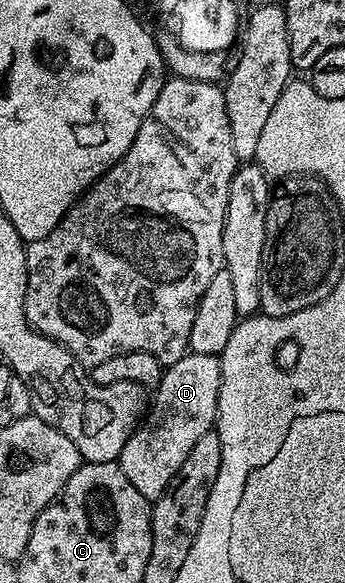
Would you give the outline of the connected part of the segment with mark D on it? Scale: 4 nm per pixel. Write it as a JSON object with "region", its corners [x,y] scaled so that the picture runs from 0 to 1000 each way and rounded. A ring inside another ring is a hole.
{"region":[[[557,602],[470,638],[438,674],[438,693],[400,727],[397,738],[368,753],[345,796],[357,815],[380,822],[391,842],[438,863],[478,847],[501,818],[530,801],[530,787],[554,780],[554,767],[629,727],[629,693],[641,662],[641,614]]]}

